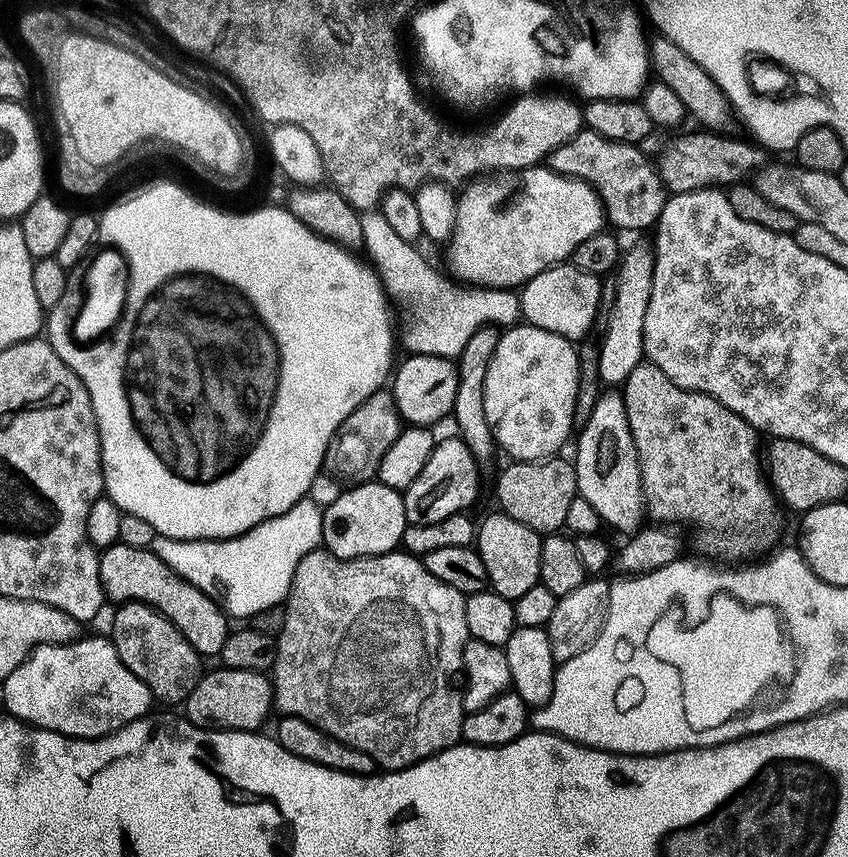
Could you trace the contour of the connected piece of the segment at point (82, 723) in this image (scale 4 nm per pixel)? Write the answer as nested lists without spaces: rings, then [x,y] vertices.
[[[86,636],[77,638],[70,644],[38,646],[24,659],[22,666],[14,670],[14,674],[3,680],[7,715],[23,720],[33,728],[45,728],[63,736],[72,736],[75,740],[96,740],[100,736],[109,736],[112,732],[125,728],[130,722],[149,715],[151,708],[148,707],[153,707],[154,701],[146,682],[142,682],[142,678],[134,678],[134,674],[126,670],[111,639]]]

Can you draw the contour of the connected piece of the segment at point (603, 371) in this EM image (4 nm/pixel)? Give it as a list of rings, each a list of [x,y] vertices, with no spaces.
[[[636,244],[620,257],[614,273],[616,297],[614,310],[610,314],[608,331],[600,341],[600,379],[605,385],[620,386],[624,379],[645,359],[644,327],[646,326],[646,306],[650,306],[650,290],[654,286],[655,251],[644,244]]]

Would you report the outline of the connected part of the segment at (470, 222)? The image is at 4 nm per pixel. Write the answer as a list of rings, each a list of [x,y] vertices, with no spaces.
[[[548,166],[477,178],[464,190],[457,199],[456,228],[446,248],[447,271],[468,286],[519,289],[547,268],[565,263],[578,245],[606,224],[599,194],[584,180],[559,176]]]

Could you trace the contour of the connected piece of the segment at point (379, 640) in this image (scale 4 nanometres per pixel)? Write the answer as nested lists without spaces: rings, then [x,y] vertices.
[[[323,547],[315,548],[302,562],[298,562],[298,570],[294,570],[292,588],[288,591],[288,599],[284,601],[286,622],[279,635],[275,637],[276,660],[270,669],[272,682],[272,702],[280,716],[302,718],[313,724],[318,730],[338,738],[346,746],[354,746],[370,758],[374,758],[377,766],[384,770],[410,768],[422,762],[428,756],[461,743],[464,711],[464,646],[468,643],[468,627],[466,626],[465,593],[454,590],[454,586],[446,586],[430,570],[426,570],[423,559],[411,552],[397,550],[381,556],[363,556],[347,560],[338,558],[333,552]]]

